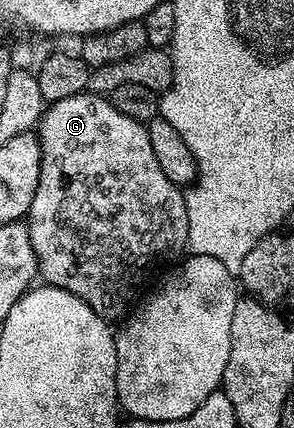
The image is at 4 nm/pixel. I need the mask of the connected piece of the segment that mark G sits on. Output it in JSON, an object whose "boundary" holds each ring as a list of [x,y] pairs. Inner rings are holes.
{"boundary":[[[84,90],[69,98],[50,101],[37,125],[37,135],[41,146],[41,178],[37,186],[37,194],[33,194],[33,202],[31,209],[27,211],[25,223],[28,228],[28,242],[32,244],[39,263],[39,276],[47,279],[44,281],[50,287],[69,290],[69,294],[77,294],[77,298],[81,298],[81,302],[85,302],[85,306],[89,306],[89,310],[96,312],[101,319],[115,322],[119,315],[122,317],[128,311],[127,303],[134,298],[135,287],[158,264],[165,263],[170,256],[179,258],[184,255],[189,238],[187,198],[184,189],[180,185],[169,182],[169,178],[165,178],[161,165],[153,155],[153,146],[149,142],[146,123],[129,118],[129,114],[121,114],[121,110],[117,110],[117,106],[111,103],[106,95]]]}

